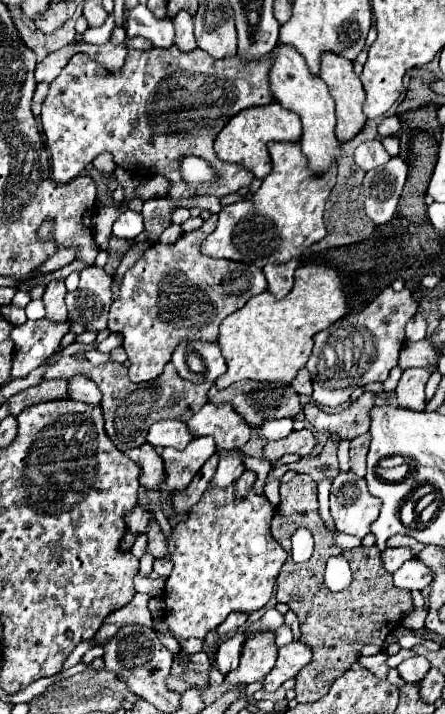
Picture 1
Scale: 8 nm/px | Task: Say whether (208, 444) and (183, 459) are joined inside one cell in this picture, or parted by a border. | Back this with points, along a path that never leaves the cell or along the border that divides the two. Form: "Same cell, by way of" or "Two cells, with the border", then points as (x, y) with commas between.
Same cell, by way of (195, 452)

